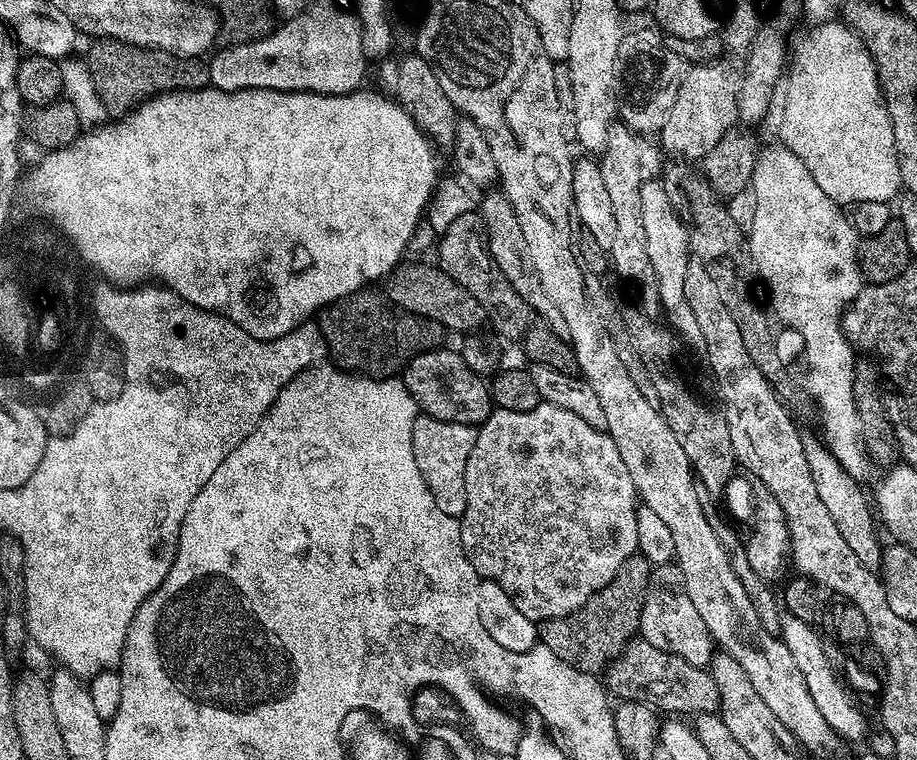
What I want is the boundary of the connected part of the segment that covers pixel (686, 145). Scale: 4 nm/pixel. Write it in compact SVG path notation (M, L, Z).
M724 63L701 64L689 70L686 78L682 78L682 86L678 86L678 98L674 98L674 106L670 106L670 114L658 133L658 139L672 155L669 157L684 162L703 161L704 156L710 154L718 142L722 142L722 134L737 127L741 73Z

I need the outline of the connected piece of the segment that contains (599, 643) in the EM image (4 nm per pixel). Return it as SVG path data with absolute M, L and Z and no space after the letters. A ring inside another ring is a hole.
M637 554L626 558L615 578L605 588L593 594L580 609L565 617L541 623L538 628L539 643L554 650L554 654L558 654L562 662L574 666L574 670L603 673L639 633L642 606L646 602L646 590L652 570L653 565L649 564L645 556Z

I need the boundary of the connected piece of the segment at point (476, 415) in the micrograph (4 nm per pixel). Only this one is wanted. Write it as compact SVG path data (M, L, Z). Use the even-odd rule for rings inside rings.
M441 346L434 352L416 356L403 369L402 379L406 390L414 398L417 409L423 415L433 416L442 422L458 422L479 426L493 412L492 393L489 385L461 358L459 351L447 352Z

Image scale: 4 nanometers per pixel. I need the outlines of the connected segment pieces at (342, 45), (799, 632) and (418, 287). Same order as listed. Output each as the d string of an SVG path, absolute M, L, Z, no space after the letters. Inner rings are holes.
M316 2L309 3L304 11L299 12L294 17L285 19L284 25L273 27L272 31L266 36L260 36L256 40L248 40L244 44L228 44L224 49L217 54L213 60L207 61L208 78L211 87L222 90L223 92L242 92L248 90L278 90L279 92L320 92L323 96L344 96L347 92L355 92L361 87L360 84L366 80L366 57L364 55L364 29L360 27L360 17L356 15L355 11L344 8L339 8L336 4L316 4Z
M784 614L780 617L779 637L783 640L786 650L790 650L798 671L802 673L802 679L810 690L810 698L818 702L818 710L822 710L824 717L840 733L841 740L851 742L851 740L862 739L863 741L870 726L864 721L863 714L856 709L855 702L848 697L849 689L838 679L837 669L836 672L832 669L832 664L828 661L828 652L824 649L825 641L821 633L817 629L816 633L812 627L813 625L807 620ZM836 676L838 681L836 681Z
M401 263L400 267L392 271L387 277L388 284L387 299L396 307L413 312L427 320L438 322L449 333L464 332L472 334L486 324L484 307L478 302L478 298L471 296L466 290L462 290L451 280L447 274L441 272L439 267L427 268L424 264Z

